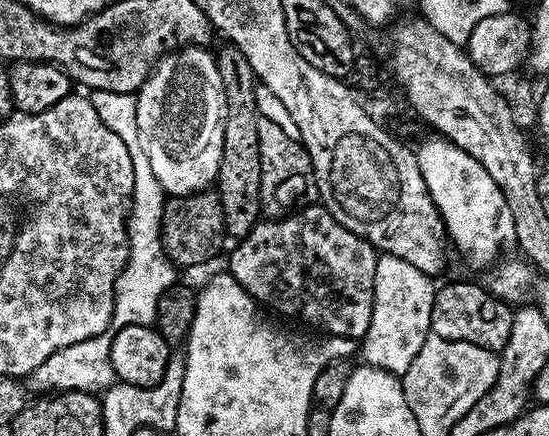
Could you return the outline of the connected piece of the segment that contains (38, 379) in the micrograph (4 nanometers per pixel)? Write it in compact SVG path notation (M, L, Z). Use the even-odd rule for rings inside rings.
M91 91L89 95L93 109L97 109L97 117L125 141L129 153L133 157L133 193L131 209L127 220L127 236L131 242L127 264L115 283L115 308L111 318L110 329L101 332L97 337L89 337L77 345L69 345L53 357L45 357L37 369L33 369L25 377L28 388L40 387L43 393L61 391L90 391L102 393L116 382L115 370L111 364L111 346L115 332L129 325L150 327L154 324L157 313L157 301L165 289L176 282L177 271L170 259L163 252L161 233L163 232L163 204L165 193L157 181L153 168L149 166L149 157L145 157L143 146L139 143L137 129L137 105L135 95L125 93L109 93L108 91Z

